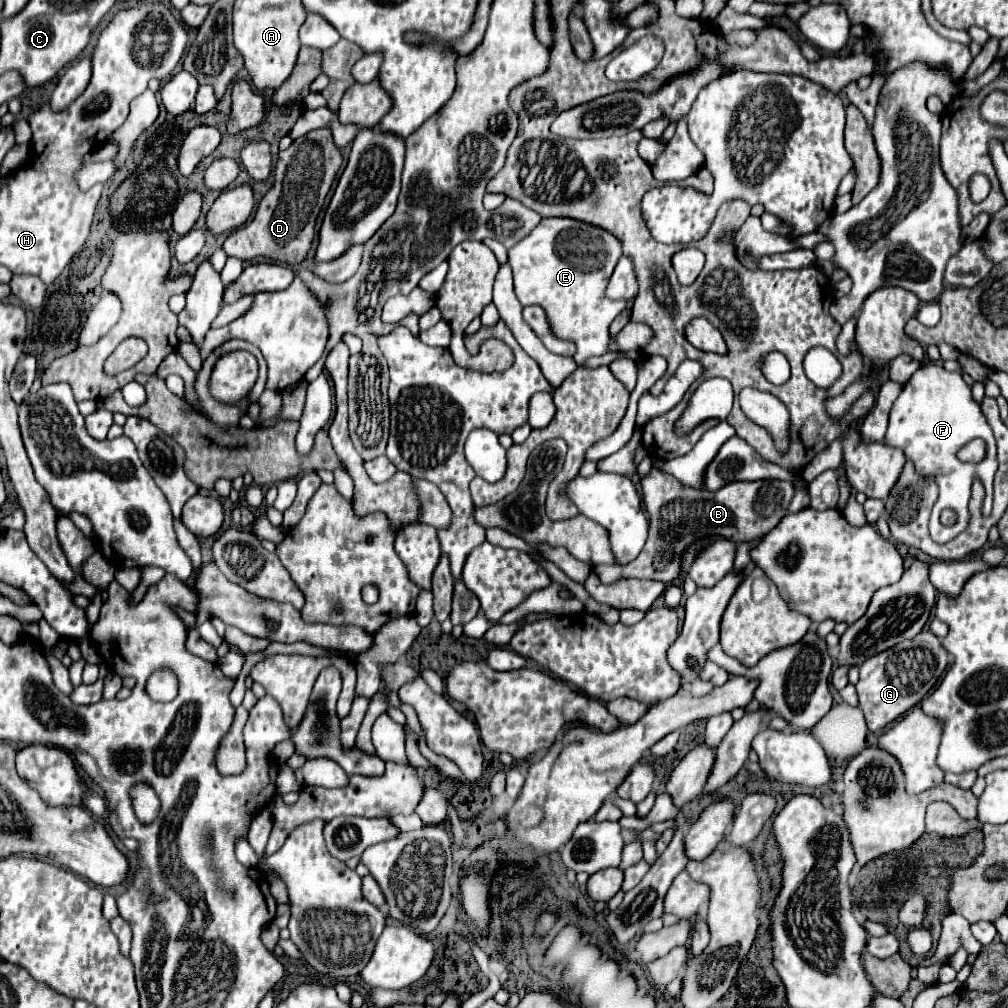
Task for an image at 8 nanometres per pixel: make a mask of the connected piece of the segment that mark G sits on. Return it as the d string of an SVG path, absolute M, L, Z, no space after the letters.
M922 631L912 641L898 643L878 655L866 659L860 667L860 681L856 683L860 709L864 711L870 731L882 731L886 725L896 721L908 709L918 705L940 681L948 667L948 651L932 631Z

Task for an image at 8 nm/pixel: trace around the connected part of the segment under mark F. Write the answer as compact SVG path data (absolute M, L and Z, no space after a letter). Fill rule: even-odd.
M924 363L912 377L910 381L906 383L906 387L902 389L900 397L896 399L892 411L890 411L890 425L888 425L888 431L886 431L886 437L884 437L884 443L890 445L890 447L898 447L904 451L906 459L914 465L916 473L922 475L922 477L930 477L934 479L934 483L938 485L938 501L932 509L932 515L930 515L930 535L936 543L946 543L950 539L954 539L956 535L960 535L968 523L970 523L970 511L968 511L968 503L970 501L970 489L972 489L972 483L974 479L980 479L980 483L984 485L986 489L986 497L984 497L984 515L990 515L992 512L992 481L994 481L994 473L996 473L996 467L998 467L998 461L996 461L996 439L990 431L990 425L986 423L986 417L980 409L980 405L972 399L972 393L970 393L970 387L964 383L962 379L962 373L950 373L946 371L940 363ZM972 439L984 439L988 449L986 449L986 459L978 465L968 465L968 463L960 463L956 459L956 453L962 445L966 445L968 441ZM942 509L954 509L958 513L958 521L956 525L952 527L946 527L940 523L940 513Z

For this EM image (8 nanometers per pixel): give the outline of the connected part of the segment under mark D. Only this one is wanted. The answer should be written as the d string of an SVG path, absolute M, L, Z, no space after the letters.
M328 129L310 131L298 137L286 151L280 151L274 169L274 185L262 197L254 219L248 221L242 229L232 231L224 241L226 255L234 255L244 261L268 257L284 261L284 265L302 263L312 247L316 235L316 219L322 211L340 165L342 151L334 145Z

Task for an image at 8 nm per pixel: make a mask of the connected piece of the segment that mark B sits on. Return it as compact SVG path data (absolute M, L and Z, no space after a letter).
M652 467L648 475L642 475L642 493L644 493L644 505L650 515L650 537L646 541L646 547L642 553L626 563L626 565L594 565L598 571L598 577L604 583L612 583L620 577L638 577L638 579L656 579L662 583L670 583L680 573L680 555L696 539L718 535L726 537L738 543L754 541L762 535L766 535L770 529L774 529L784 513L788 511L788 505L794 497L794 487L786 481L736 481L728 483L726 487L718 491L690 491L690 487L682 487L672 475L666 475L664 471Z

